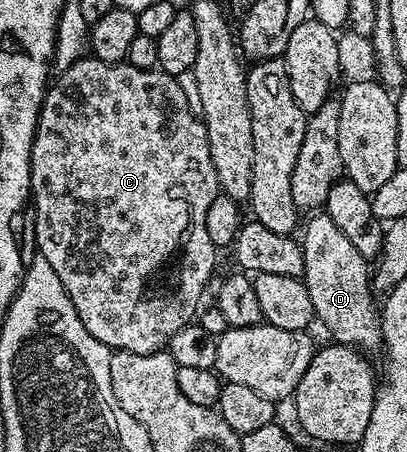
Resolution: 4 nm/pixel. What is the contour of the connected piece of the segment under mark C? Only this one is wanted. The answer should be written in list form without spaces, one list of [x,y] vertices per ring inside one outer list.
[[[83,58],[59,71],[57,76],[47,87],[46,97],[42,100],[42,109],[38,115],[38,125],[30,151],[30,194],[34,214],[34,247],[37,255],[48,258],[48,263],[51,264],[52,270],[56,270],[60,282],[64,282],[64,290],[68,298],[72,298],[76,314],[80,314],[84,330],[88,330],[88,334],[92,334],[96,342],[116,352],[161,352],[169,345],[176,330],[180,330],[197,317],[194,315],[198,312],[198,303],[201,302],[202,295],[206,292],[206,283],[214,272],[216,249],[212,238],[208,238],[204,221],[208,218],[208,206],[212,206],[214,199],[220,195],[220,189],[218,175],[212,166],[206,125],[196,115],[191,97],[189,100],[185,90],[178,85],[181,83],[158,68],[140,70],[125,62],[109,64],[103,60]]]

